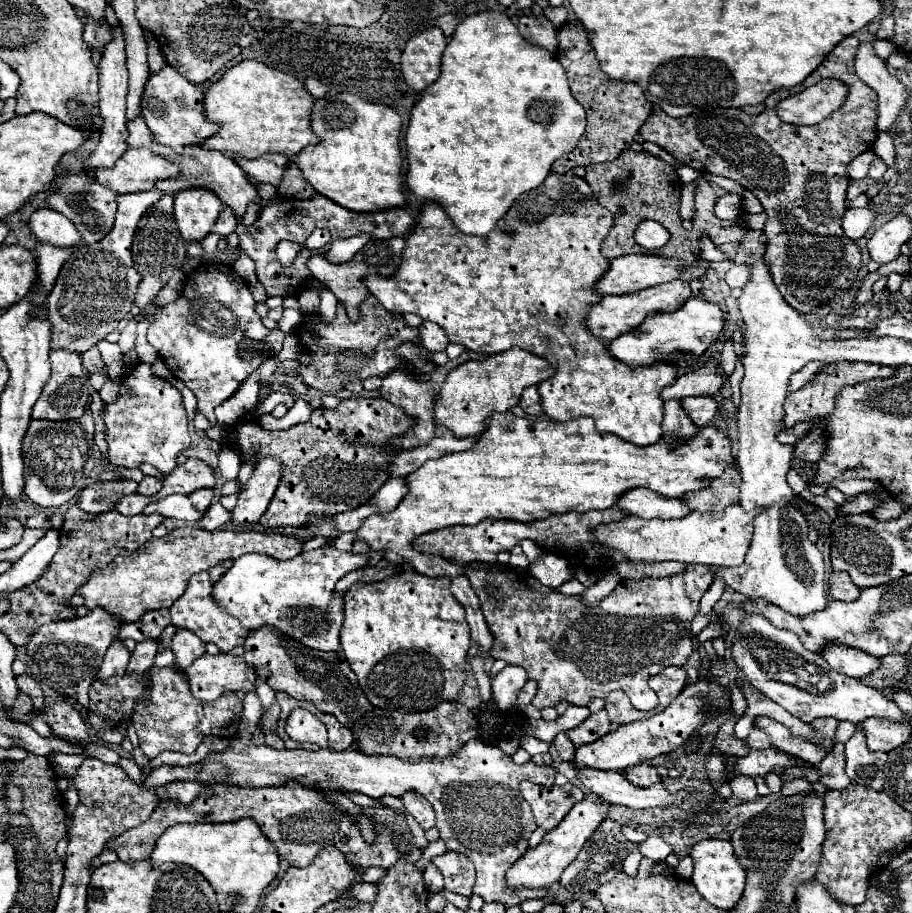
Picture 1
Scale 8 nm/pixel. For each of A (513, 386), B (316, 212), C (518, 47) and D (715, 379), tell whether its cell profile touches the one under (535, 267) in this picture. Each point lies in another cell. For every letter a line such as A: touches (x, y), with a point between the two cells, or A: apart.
A: touches (530, 353)
B: touches (412, 228)
C: touches (497, 221)
D: touches (666, 386)

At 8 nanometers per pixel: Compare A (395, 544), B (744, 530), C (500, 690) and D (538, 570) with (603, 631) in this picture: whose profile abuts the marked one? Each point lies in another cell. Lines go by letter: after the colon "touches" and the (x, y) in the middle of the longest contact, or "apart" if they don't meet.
A: touches (481, 611)
B: touches (701, 564)
C: touches (520, 667)
D: touches (539, 581)

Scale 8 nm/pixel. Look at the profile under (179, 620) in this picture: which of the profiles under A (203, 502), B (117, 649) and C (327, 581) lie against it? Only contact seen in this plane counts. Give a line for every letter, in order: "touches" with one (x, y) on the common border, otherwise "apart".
A: apart
B: apart
C: touches (228, 610)

